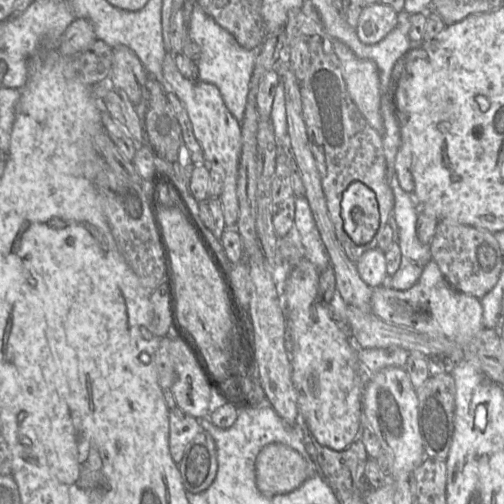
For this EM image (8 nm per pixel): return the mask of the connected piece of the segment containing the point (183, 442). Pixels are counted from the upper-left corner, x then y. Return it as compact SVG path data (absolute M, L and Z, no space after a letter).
M175 407L169 410L169 452L172 460L178 464L187 445L204 430L193 416Z

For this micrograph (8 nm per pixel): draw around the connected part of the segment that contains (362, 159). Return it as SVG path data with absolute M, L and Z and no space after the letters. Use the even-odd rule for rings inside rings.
M319 35L310 36L307 45L310 54L310 67L304 79L299 82L302 101L302 117L306 126L309 145L321 177L322 190L336 238L348 259L353 263L357 263L365 252L376 248L379 235L386 226L390 214L393 215L394 194L387 179L387 165L383 150L382 135L370 126L357 105L351 99L342 74L340 60L333 51L333 48L331 48L329 52L326 52L324 50L323 39ZM352 182L362 182L368 186L375 193L379 207L379 228L372 240L363 245L355 244L347 235L341 217L340 203L342 195Z

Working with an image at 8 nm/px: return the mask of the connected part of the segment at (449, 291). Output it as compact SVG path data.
M433 259L425 265L419 280L408 290L381 285L373 288L371 308L376 316L387 323L428 335L442 335L457 343L469 342L484 327L481 301L454 289Z

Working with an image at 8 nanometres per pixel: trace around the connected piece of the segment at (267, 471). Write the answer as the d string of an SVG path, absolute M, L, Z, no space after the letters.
M278 442L264 446L255 460L256 486L266 496L290 493L314 474L314 463L307 463L296 450Z

